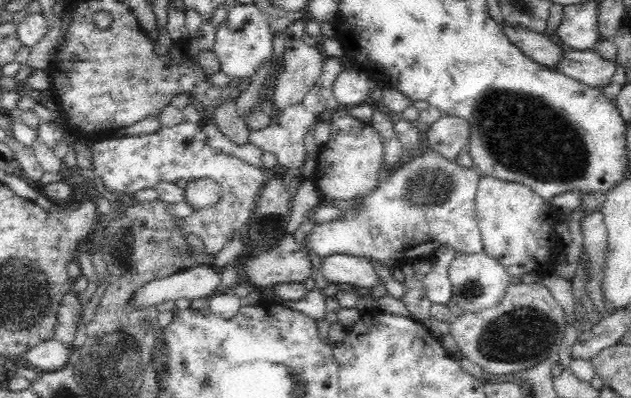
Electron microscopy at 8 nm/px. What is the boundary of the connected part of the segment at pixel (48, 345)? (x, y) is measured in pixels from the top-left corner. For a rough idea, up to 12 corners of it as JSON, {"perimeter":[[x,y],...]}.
{"perimeter":[[52,338],[26,352],[43,373],[67,366],[70,347]]}

